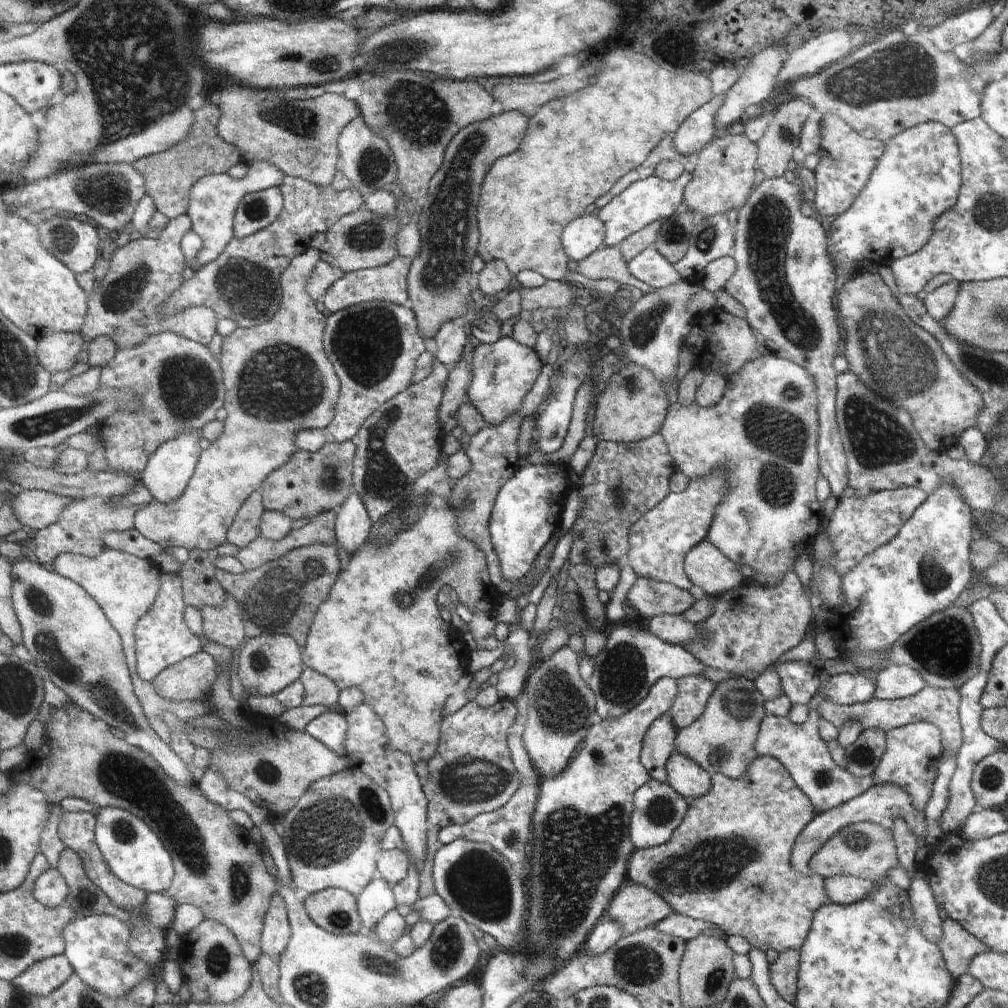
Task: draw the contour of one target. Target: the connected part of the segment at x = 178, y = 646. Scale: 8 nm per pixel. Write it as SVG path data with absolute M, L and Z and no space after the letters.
M176 573L163 574L163 588L154 610L150 610L140 621L136 630L137 648L139 654L139 674L144 681L154 683L164 670L179 664L201 651L204 651L203 641L190 629L186 623L188 610L185 598L183 579Z

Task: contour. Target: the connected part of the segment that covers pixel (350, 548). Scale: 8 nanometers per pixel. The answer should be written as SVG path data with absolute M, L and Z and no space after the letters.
M353 489L351 496L341 505L335 514L335 534L340 543L351 555L355 551L365 550L370 535L372 521L360 496Z

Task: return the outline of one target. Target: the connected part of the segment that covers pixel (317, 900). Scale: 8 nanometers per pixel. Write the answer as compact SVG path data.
M325 889L306 898L306 910L311 920L334 935L362 932L356 898L343 889Z

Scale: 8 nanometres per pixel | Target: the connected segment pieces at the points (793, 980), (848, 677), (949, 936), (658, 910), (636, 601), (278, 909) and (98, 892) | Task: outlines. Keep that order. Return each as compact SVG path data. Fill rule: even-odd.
M787 949L778 954L778 960L769 964L771 982L784 1000L794 1005L798 997L800 952L798 949Z
M863 673L836 674L824 683L820 694L839 705L862 705L875 699L875 680Z
M948 917L942 926L942 941L939 941L937 946L942 948L948 971L951 971L952 977L957 980L970 969L970 964L976 956L989 949L956 920Z
M630 882L616 894L606 917L617 921L623 929L623 935L628 935L660 923L673 911L671 903L662 895L645 885Z
M638 577L627 597L630 604L643 618L659 615L682 615L696 600L689 591L675 588L669 583Z
M276 893L263 922L262 952L278 962L285 944L289 942L290 934L291 929L282 898Z
M67 848L58 868L70 888L65 906L70 906L72 910L78 912L79 918L120 912L119 906L110 899L110 896L90 879L82 856L78 852Z

